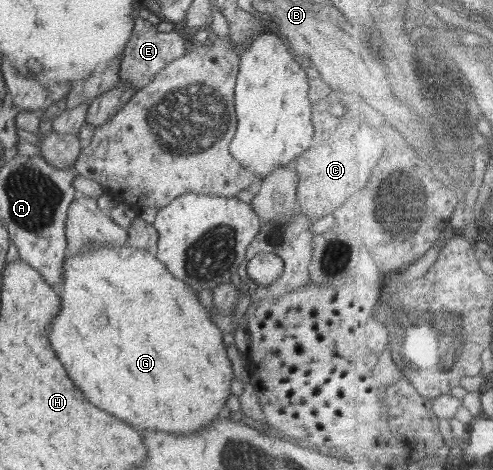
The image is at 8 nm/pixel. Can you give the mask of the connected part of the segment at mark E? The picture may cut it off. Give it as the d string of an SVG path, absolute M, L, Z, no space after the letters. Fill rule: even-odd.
M141 16L134 18L134 21L134 30L132 31L130 40L123 51L118 75L120 76L120 79L124 81L126 86L131 86L137 91L138 89L145 87L169 62L183 57L186 54L187 46L185 45L180 32L177 30L172 32L158 31L157 25L151 24L151 22L145 20Z

